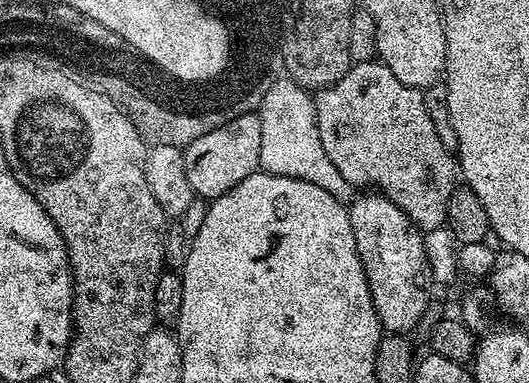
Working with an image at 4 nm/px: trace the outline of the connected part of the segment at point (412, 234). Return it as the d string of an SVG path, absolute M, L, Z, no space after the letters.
M370 194L359 195L348 211L374 309L387 333L410 334L417 329L421 315L432 302L432 271L425 253L424 232L396 202L381 194L366 195Z

